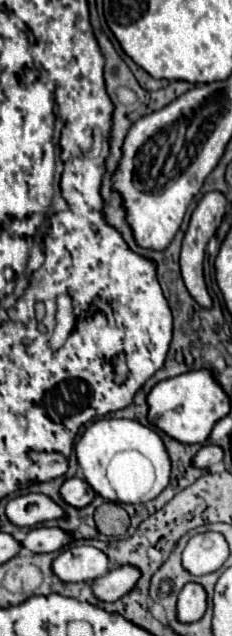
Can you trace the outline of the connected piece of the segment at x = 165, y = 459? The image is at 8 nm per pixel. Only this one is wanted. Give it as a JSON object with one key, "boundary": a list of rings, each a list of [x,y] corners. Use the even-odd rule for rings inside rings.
{"boundary":[[[105,418],[105,420],[97,420],[93,422],[93,426],[89,426],[85,430],[85,434],[81,436],[81,440],[77,442],[75,446],[75,454],[77,454],[77,460],[79,460],[79,466],[83,468],[83,474],[85,474],[85,480],[91,484],[91,488],[103,496],[105,500],[109,502],[119,502],[119,496],[117,492],[111,488],[109,480],[107,480],[107,466],[111,462],[111,458],[117,454],[117,452],[123,452],[123,450],[137,450],[141,452],[143,456],[147,456],[155,468],[155,482],[151,486],[151,490],[147,494],[141,496],[139,502],[149,502],[153,498],[157,498],[165,486],[169,484],[169,472],[171,472],[171,464],[169,464],[169,454],[165,452],[165,444],[163,440],[159,438],[159,434],[143,424],[139,424],[137,420],[125,420],[125,418]]]}

